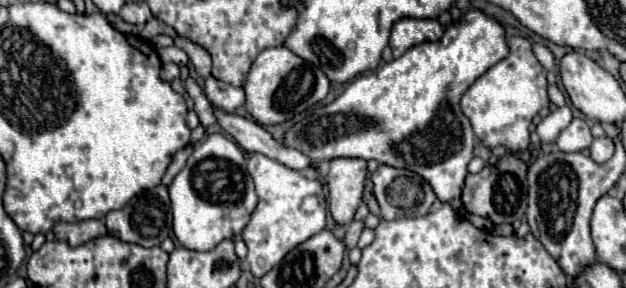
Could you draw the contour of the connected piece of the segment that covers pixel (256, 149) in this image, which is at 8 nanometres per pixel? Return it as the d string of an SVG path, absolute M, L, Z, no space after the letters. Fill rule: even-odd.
M214 109L214 111L216 111L218 123L222 125L222 129L226 129L242 149L252 151L252 153L262 153L274 161L284 163L286 167L290 167L294 171L308 171L310 169L310 157L308 155L276 141L256 121L244 119L240 115L230 115L230 113L218 111L218 109Z

